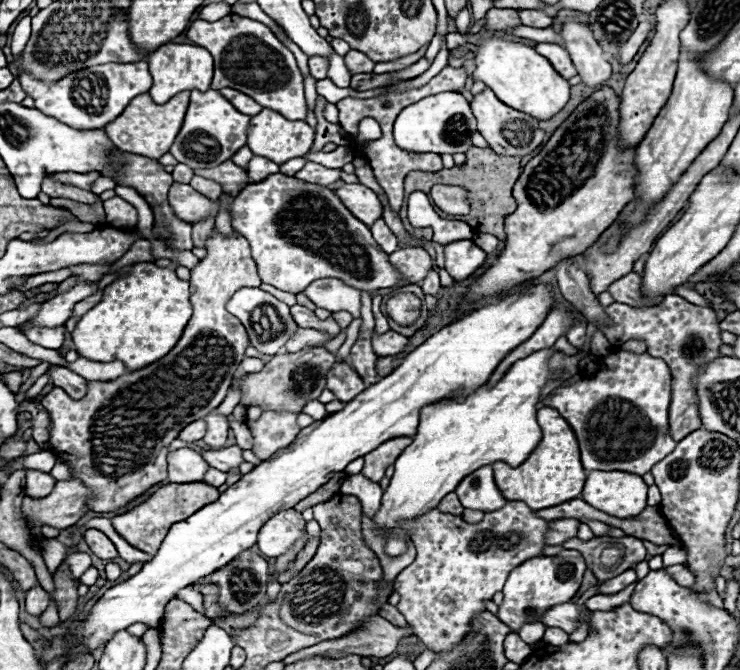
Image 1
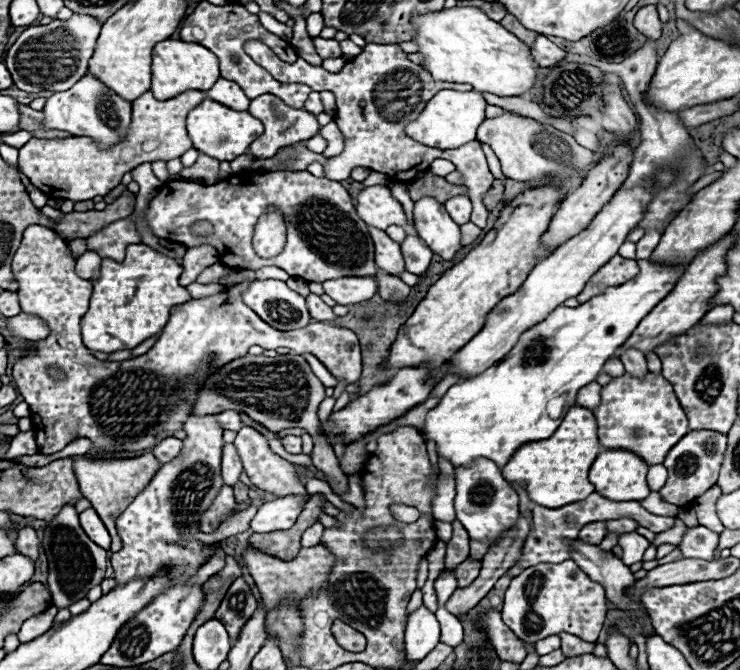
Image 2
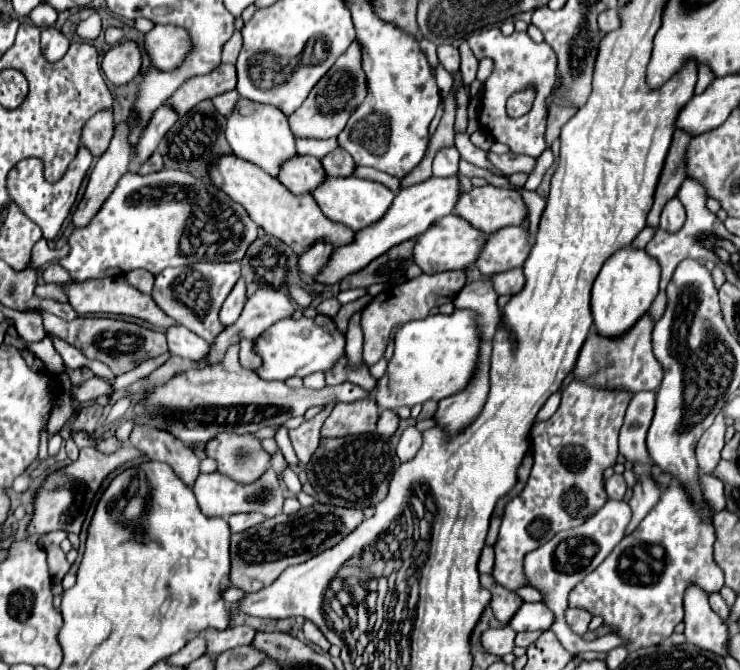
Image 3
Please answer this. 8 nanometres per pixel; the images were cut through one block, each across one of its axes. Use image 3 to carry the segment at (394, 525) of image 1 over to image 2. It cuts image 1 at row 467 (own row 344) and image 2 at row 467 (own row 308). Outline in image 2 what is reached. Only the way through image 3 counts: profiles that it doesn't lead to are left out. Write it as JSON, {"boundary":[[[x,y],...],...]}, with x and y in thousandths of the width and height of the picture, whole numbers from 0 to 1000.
{"boundary":[[[865,388],[861,394],[865,406],[859,409],[859,415],[849,418],[841,427],[822,430],[816,439],[803,442],[800,448],[778,460],[754,457],[735,481],[719,487],[722,504],[703,504],[700,513],[681,531],[681,537],[662,546],[643,564],[614,573],[578,615],[570,639],[573,654],[589,660],[589,678],[611,690],[616,699],[635,696],[643,684],[657,684],[670,690],[677,700],[700,672],[700,666],[743,654],[757,636],[768,609],[778,603],[776,594],[781,582],[805,567],[816,540],[827,534],[832,522],[851,504],[854,493],[859,493],[865,478],[878,469],[881,457],[889,457],[889,451],[897,448],[903,436],[908,436],[927,403],[927,397],[919,394],[905,397],[878,388]]]}

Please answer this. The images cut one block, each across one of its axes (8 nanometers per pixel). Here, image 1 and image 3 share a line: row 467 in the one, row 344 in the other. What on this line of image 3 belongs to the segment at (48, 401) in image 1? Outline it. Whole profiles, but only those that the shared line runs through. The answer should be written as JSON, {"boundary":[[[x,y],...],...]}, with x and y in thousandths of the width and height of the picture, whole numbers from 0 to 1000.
{"boundary":[[[68,466],[57,469],[59,475],[59,493],[97,516],[103,516],[119,537],[135,537],[141,540],[154,561],[162,561],[178,549],[184,549],[189,540],[222,528],[224,519],[224,501],[216,493],[205,493],[197,487],[189,487],[184,481],[173,481],[165,475],[132,475],[132,472],[105,472],[97,481],[89,481]]]}

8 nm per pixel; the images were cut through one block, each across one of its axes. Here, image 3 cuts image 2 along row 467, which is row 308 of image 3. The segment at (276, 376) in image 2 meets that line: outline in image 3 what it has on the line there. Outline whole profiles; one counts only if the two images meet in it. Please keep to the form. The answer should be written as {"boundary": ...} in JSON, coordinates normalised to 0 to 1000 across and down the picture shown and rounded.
{"boundary":[[[443,445],[443,448],[435,448],[435,451],[427,457],[427,463],[430,463],[432,469],[438,469],[438,472],[454,472],[457,463],[459,463],[459,451],[457,451],[454,445]]]}

